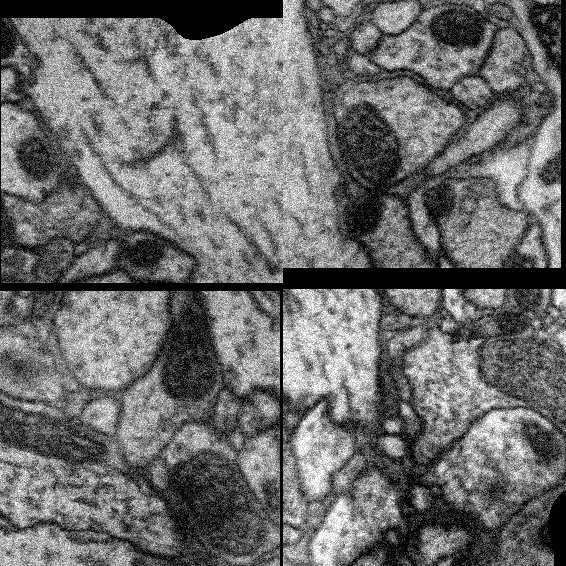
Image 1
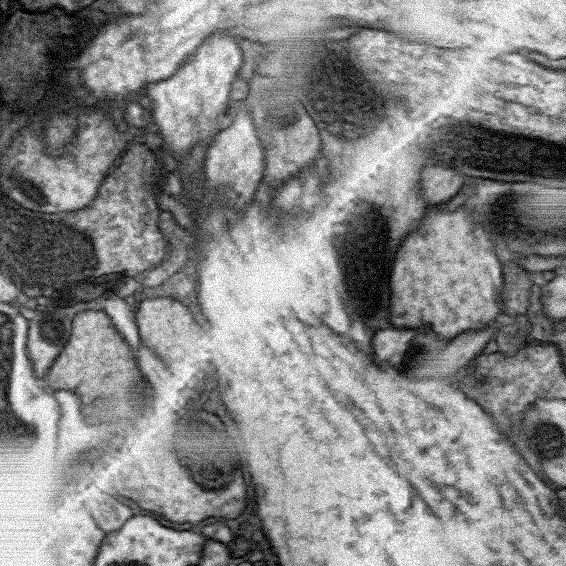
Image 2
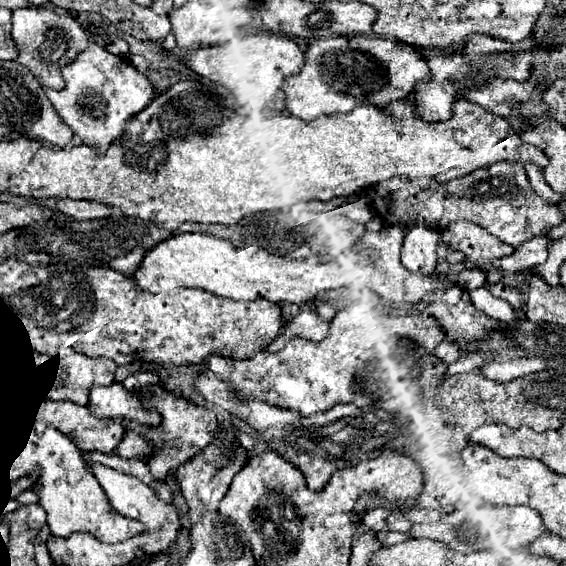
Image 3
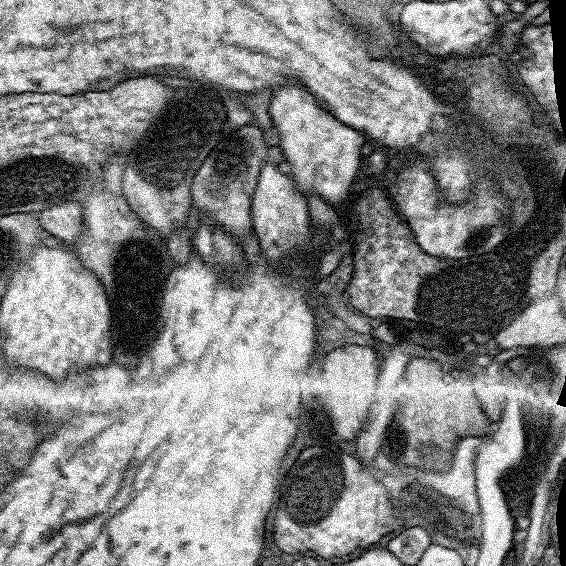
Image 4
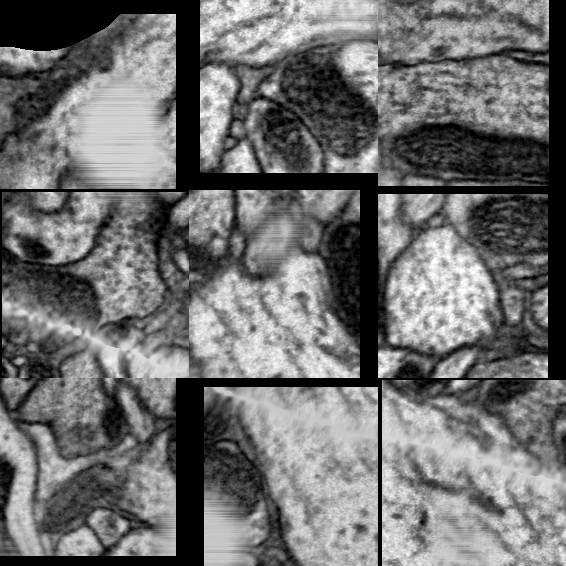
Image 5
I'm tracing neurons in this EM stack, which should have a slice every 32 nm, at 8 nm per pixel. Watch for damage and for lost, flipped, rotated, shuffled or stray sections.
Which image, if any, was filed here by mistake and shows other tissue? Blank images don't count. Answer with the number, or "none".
3

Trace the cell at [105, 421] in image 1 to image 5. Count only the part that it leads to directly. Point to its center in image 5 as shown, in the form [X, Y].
[418, 203]

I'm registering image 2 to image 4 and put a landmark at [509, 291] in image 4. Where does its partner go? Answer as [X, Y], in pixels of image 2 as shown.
[4, 247]

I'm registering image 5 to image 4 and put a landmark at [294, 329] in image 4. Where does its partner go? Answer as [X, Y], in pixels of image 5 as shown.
[201, 321]

